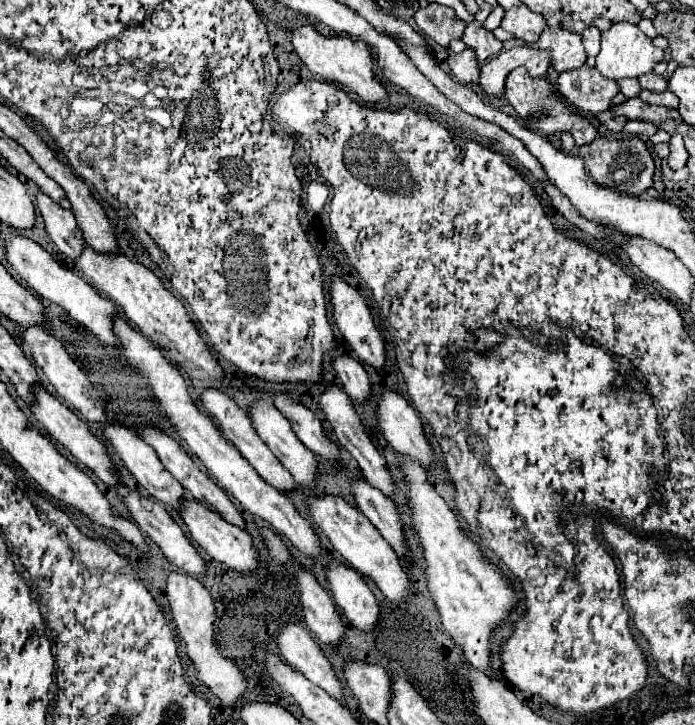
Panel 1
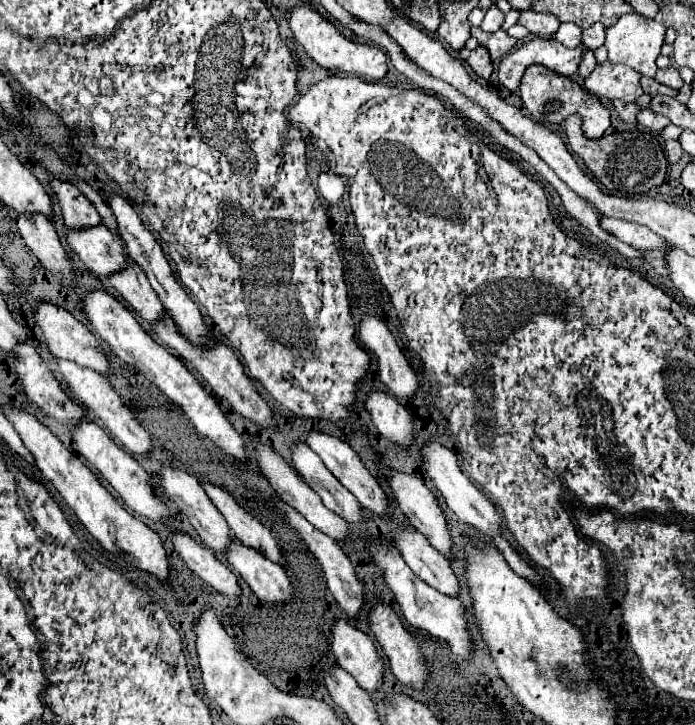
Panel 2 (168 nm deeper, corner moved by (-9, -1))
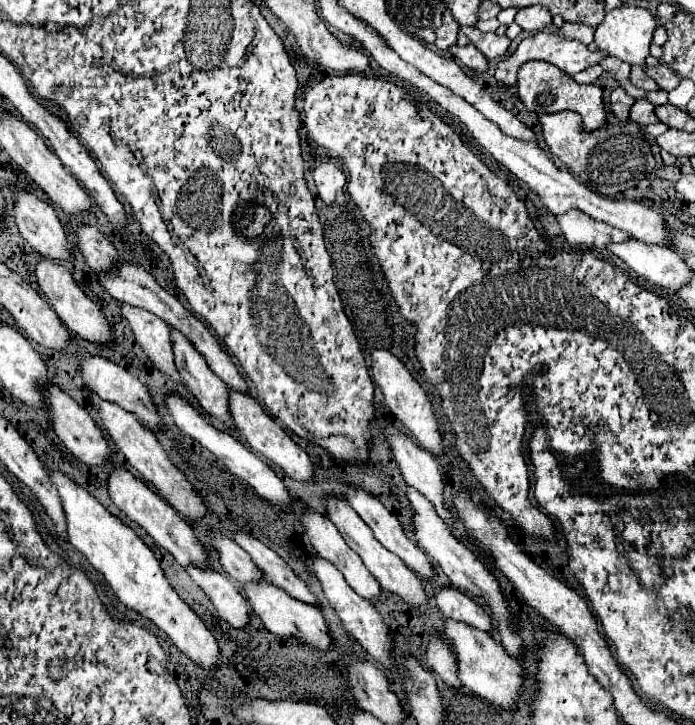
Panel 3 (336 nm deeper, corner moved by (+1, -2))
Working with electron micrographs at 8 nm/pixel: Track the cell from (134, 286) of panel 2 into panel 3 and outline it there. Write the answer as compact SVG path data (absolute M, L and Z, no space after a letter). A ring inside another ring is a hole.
M121 302L121 312L129 320L135 340L141 344L145 354L155 362L155 366L159 370L163 370L167 376L181 380L175 370L175 364L173 364L169 326L161 318L151 314L149 310L141 310L141 308L129 306L125 302Z

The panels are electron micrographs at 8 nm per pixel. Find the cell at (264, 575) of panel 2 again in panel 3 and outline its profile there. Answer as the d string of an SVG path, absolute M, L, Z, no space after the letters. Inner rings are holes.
M267 580L247 582L243 586L243 590L245 590L245 596L247 596L251 608L263 620L263 624L265 624L265 628L269 632L273 632L277 636L297 636L297 638L309 642L311 646L321 648L321 650L325 650L331 644L327 622L325 622L323 614L315 606L311 606L307 602L297 602L297 598L289 596L285 590L281 590L279 586L267 582Z

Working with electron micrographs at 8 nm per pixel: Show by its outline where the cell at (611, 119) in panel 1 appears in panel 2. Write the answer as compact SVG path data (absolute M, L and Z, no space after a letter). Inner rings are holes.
M613 101L613 105L615 105L615 109L617 109L617 113L619 113L619 117L623 119L623 121L627 121L627 123L637 123L637 113L641 111L641 107L633 101L633 103L625 103L625 101Z

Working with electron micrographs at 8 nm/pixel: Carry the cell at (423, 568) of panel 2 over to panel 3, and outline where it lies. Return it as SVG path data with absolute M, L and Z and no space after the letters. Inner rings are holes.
M437 586L433 592L433 598L435 598L435 604L441 610L441 614L461 620L483 632L491 630L491 622L489 622L489 616L483 612L483 606L473 602L461 590L457 590L453 586Z

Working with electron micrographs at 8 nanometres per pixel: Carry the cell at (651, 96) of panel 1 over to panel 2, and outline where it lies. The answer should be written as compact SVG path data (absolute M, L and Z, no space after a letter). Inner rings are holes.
M641 77L641 85L643 85L643 91L645 91L645 93L649 93L651 97L655 97L655 95L669 95L669 97L675 97L675 95L677 95L677 91L675 91L675 89L667 87L667 85L661 85L661 83L659 83L659 81L655 81L655 79Z

